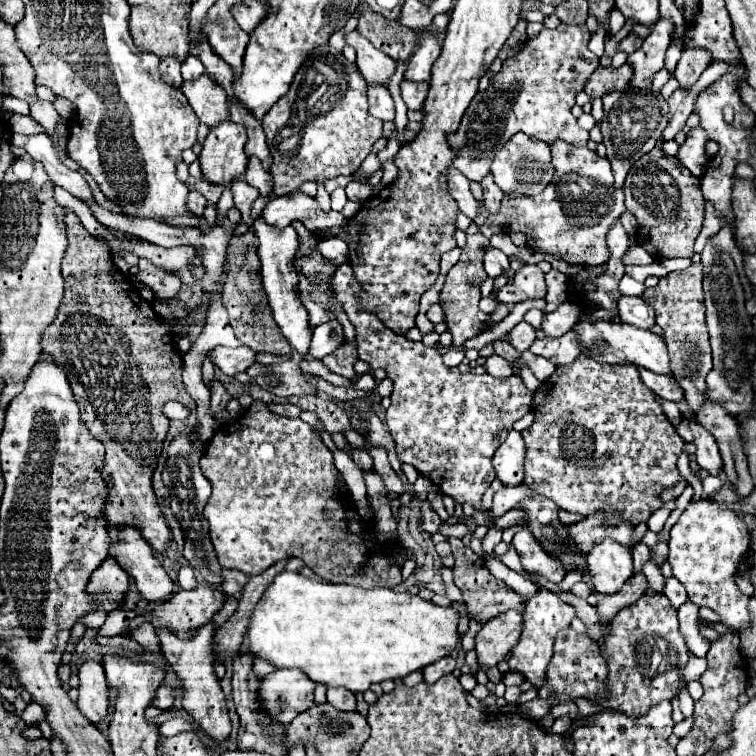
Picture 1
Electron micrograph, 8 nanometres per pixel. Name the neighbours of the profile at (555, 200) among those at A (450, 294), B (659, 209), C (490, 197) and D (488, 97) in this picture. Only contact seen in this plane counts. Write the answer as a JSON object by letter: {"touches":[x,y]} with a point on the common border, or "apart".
{"A":{"touches":[479,230]},"B":{"touches":[624,199]},"C":{"touches":[484,202]},"D":{"touches":[567,142]}}

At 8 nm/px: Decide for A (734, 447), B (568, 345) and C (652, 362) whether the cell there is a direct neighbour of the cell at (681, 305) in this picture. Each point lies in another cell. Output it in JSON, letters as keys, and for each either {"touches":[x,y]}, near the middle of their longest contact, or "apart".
{"A":{"touches":[700,404]},"B":"apart","C":{"touches":[669,356]}}

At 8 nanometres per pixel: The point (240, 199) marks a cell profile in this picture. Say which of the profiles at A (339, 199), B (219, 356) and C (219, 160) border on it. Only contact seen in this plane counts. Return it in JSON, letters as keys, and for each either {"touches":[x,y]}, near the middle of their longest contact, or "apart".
{"A":"apart","B":"apart","C":{"touches":[234,178]}}

